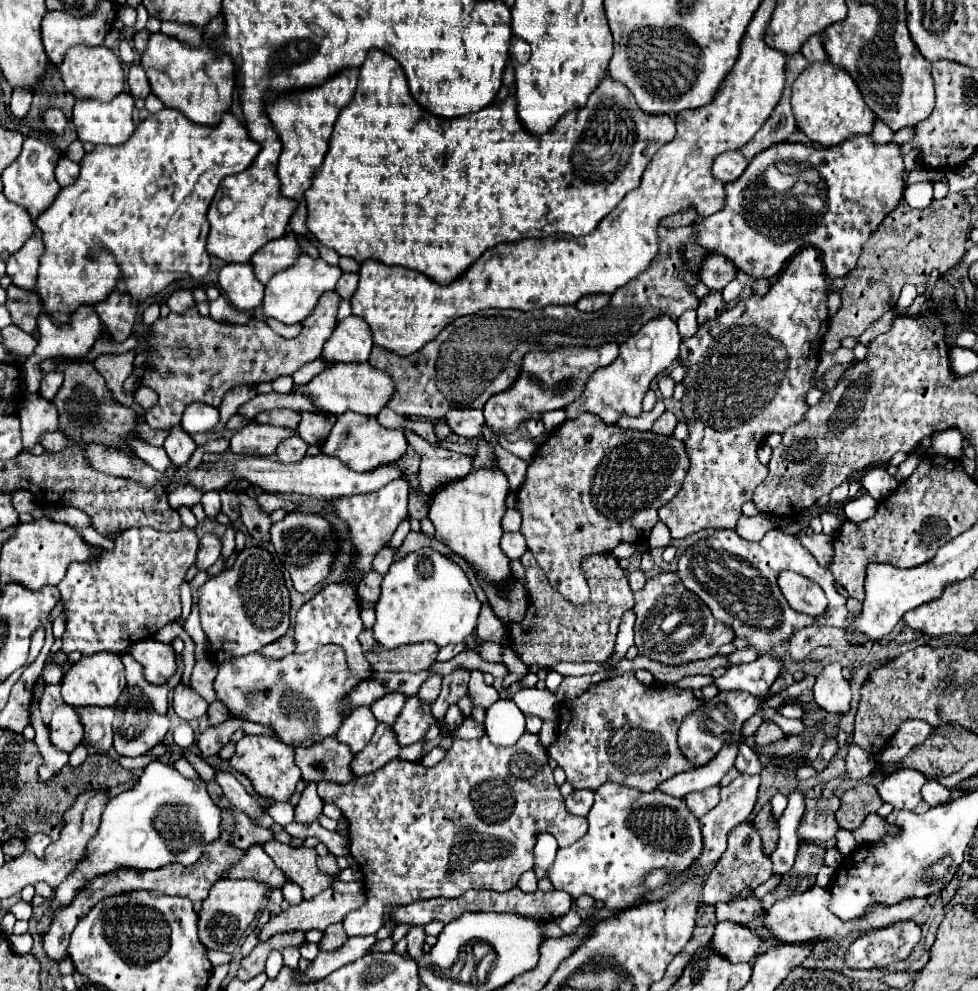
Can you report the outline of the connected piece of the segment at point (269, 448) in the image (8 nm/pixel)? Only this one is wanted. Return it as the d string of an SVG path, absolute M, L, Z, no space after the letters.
M249 423L241 431L237 431L231 439L231 451L237 455L259 455L269 457L277 451L277 445L289 437L297 435L295 429L273 427L273 425L259 425Z

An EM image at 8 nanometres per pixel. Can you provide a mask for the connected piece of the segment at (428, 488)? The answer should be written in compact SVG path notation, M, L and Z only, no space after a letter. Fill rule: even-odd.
M409 431L405 433L407 433L407 441L421 455L419 483L417 483L421 493L433 493L439 487L457 481L457 477L465 477L471 473L471 457L433 447L419 435Z

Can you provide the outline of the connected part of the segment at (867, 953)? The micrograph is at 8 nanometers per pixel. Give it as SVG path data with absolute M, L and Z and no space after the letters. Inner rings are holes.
M903 921L885 929L877 929L857 939L849 947L845 955L845 965L849 969L873 969L903 961L911 955L919 939L921 927L913 921Z

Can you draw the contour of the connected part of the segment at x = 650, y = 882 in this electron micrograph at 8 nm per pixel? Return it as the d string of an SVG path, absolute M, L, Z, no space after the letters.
M657 869L657 871L651 871L651 873L647 875L645 887L647 887L647 889L655 889L655 887L661 887L665 881L667 881L667 875L665 875L661 869Z

